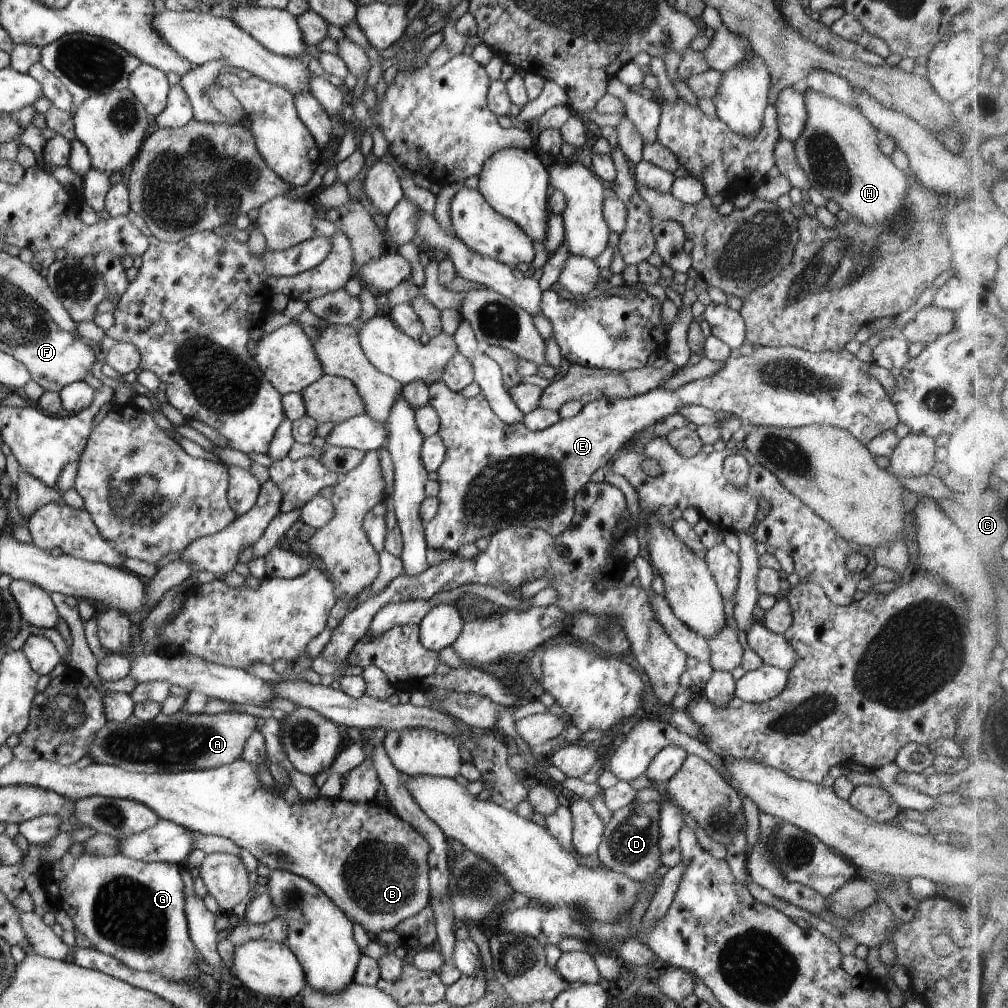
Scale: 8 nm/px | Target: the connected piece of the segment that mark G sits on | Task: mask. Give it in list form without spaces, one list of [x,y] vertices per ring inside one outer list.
[[[67,851],[60,860],[45,862],[37,874],[47,894],[54,896],[60,902],[60,908],[72,919],[74,931],[86,936],[94,949],[120,959],[132,970],[160,973],[160,976],[176,982],[196,983],[203,974],[198,967],[200,953],[188,932],[181,866],[170,862],[145,863],[120,853],[82,854],[73,858]]]

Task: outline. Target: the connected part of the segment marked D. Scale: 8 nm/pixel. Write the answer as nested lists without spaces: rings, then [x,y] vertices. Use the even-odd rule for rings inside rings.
[[[656,801],[647,803],[630,803],[612,813],[605,826],[602,842],[598,845],[596,857],[604,867],[624,873],[635,881],[645,881],[654,875],[663,865],[659,849],[659,804]]]

